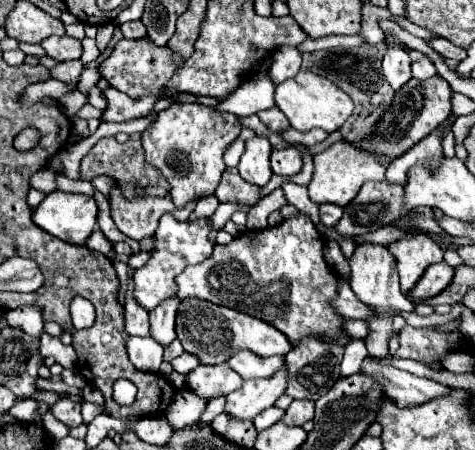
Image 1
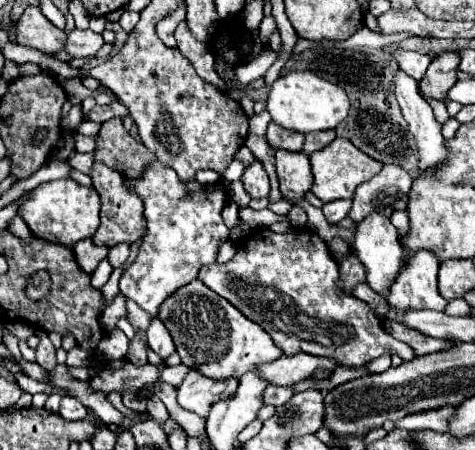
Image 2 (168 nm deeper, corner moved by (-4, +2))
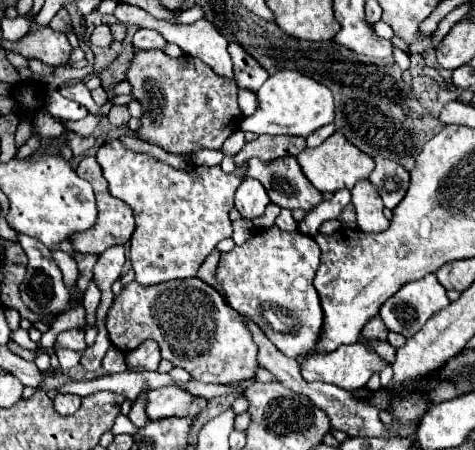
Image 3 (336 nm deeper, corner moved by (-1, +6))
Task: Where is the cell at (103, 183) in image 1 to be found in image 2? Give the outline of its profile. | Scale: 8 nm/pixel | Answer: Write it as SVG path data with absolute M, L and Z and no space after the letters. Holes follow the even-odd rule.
M77 152L77 154L73 154L67 162L69 162L71 168L87 174L87 172L91 170L91 166L93 166L93 152L91 152L91 154L81 154L81 152Z

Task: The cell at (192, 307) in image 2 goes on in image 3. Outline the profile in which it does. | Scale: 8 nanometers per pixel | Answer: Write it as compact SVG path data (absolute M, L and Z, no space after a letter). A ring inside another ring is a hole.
M200 278L162 282L160 286L138 286L130 282L108 310L108 334L114 346L134 350L152 338L160 342L162 358L190 372L194 380L210 384L232 384L252 378L258 370L258 346L244 316L228 306L226 298Z

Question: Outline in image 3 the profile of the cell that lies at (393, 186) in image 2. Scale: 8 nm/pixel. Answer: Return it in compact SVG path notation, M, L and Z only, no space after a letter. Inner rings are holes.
M376 156L374 162L376 162L376 168L370 174L370 182L376 186L380 198L384 200L384 206L396 208L400 200L404 198L410 184L408 170L404 170L394 160L386 160L380 156Z

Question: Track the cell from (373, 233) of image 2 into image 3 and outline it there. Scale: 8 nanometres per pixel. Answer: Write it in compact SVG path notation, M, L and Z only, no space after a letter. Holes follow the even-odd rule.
M360 180L352 188L352 204L356 208L356 224L358 230L366 234L384 232L388 228L388 218L384 216L384 204L376 192L376 188L368 180Z

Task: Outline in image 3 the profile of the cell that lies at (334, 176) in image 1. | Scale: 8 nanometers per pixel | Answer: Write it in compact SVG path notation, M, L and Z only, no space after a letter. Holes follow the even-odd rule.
M334 132L318 148L304 148L296 158L298 158L298 164L300 164L302 172L306 174L306 178L324 194L326 192L332 194L340 188L352 190L356 182L366 180L370 176L370 172L374 170L374 160L368 154L360 152L354 144L350 144L340 132Z

